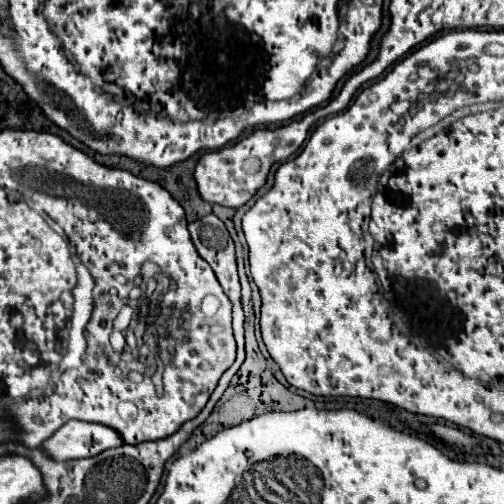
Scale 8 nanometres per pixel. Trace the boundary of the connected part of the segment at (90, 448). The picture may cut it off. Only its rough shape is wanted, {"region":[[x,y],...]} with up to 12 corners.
{"region":[[71,420],[41,448],[51,460],[123,444],[113,428]]}

